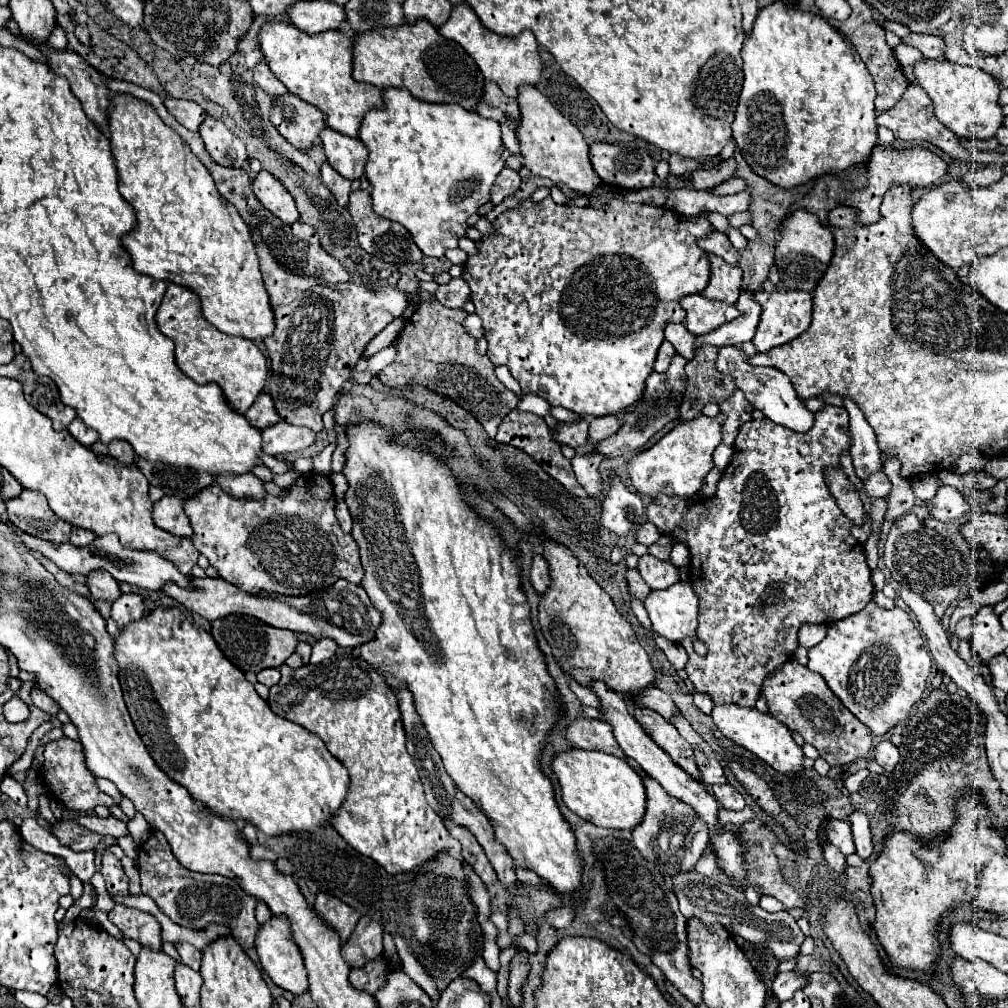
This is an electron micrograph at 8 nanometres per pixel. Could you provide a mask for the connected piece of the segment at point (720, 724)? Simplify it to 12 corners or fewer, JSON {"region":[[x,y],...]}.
{"region":[[715,704],[715,726],[775,770],[803,766],[801,746],[773,714]]}

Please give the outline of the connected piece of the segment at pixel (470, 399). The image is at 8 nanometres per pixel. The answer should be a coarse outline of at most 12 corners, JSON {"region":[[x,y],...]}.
{"region":[[421,302],[379,378],[453,398],[491,438],[521,398],[463,328]]}

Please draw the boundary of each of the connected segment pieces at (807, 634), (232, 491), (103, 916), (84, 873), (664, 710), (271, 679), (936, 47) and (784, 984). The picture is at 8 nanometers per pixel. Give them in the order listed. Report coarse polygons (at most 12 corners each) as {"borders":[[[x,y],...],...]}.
{"borders":[[[825,624],[799,628],[799,644],[811,648],[827,634]],[[255,474],[219,476],[217,484],[233,498],[265,498]],[[96,902],[91,908],[100,925],[113,937],[123,941],[122,932],[108,919],[107,913],[97,908]],[[63,846],[59,856],[83,882],[93,876],[93,852]],[[647,688],[639,706],[659,712],[671,720],[681,714],[663,690]],[[267,668],[257,680],[271,688],[279,682],[279,668]],[[909,34],[901,42],[927,58],[945,58],[945,40],[931,34]],[[799,972],[777,974],[771,992],[779,1002],[807,984]]]}

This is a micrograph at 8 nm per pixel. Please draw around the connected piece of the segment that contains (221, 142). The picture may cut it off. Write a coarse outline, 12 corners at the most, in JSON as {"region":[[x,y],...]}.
{"region":[[207,116],[199,134],[213,162],[245,166],[245,144]]}

